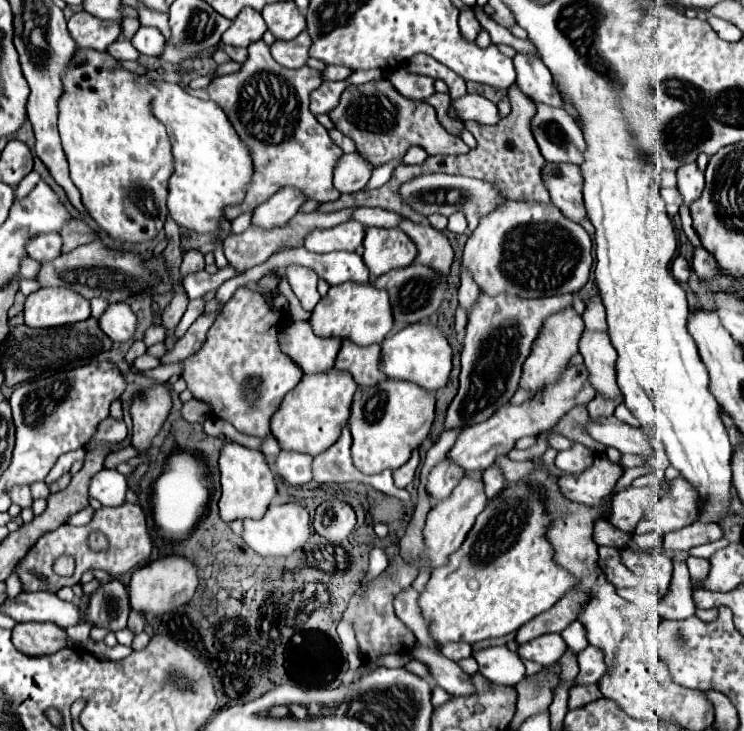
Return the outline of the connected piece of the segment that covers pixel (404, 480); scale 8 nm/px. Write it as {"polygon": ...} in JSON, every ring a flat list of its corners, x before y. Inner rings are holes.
{"polygon":[[414,449,410,461,404,463,402,467,398,467,398,469,392,473,392,477,394,477,394,485,400,487,400,489,404,489,404,487,414,479,416,469,418,469,418,463,420,463,420,455,418,455,418,451]]}

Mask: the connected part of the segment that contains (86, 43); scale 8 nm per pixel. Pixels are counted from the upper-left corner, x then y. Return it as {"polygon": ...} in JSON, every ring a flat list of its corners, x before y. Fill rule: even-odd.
{"polygon":[[86,11,74,13,68,21,68,31,76,45,106,51,120,37,120,25,116,21,100,21]]}

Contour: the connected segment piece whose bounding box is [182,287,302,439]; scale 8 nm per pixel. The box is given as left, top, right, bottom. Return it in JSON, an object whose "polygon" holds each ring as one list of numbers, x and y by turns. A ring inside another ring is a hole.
{"polygon":[[238,287,236,293,220,309,212,327,208,329,202,349,184,361,182,377,188,383,188,391,194,395,194,399,208,403,216,417,226,419,236,427,236,431,244,435,262,437,262,439,268,437,270,417,278,409,284,395,292,391,296,383,302,379,300,367,290,357,286,357,278,347,278,331,282,329,282,325,284,325,284,317,278,311,270,309,260,293,250,291,248,287]]}

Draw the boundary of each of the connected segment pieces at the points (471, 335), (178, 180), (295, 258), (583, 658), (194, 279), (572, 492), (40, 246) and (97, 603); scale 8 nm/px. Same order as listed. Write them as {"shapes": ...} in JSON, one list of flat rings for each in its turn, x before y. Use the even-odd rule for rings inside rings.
{"shapes":[[[480,291,466,325,466,337,462,345,462,371,460,371,460,389,452,399,446,413,446,429,452,427,470,427,492,417,496,409,506,405,520,383,522,363,526,361,534,339,540,333,544,319,550,313,556,313,572,305,572,295,540,297,540,299,522,299,510,297,510,293,500,293,488,297]],[[156,81,156,97,152,99,154,115,168,129,174,155,174,173,170,177,168,211,180,225,196,233,212,233,224,219,224,209,240,205,254,175,248,147,232,129,226,113,212,101,196,99,176,83]],[[300,247,300,249,292,249,292,251,280,251,262,267,264,269,286,269,288,265,308,267,330,285,340,285,346,281,352,281,352,283,370,281,368,267,364,265,364,261,358,253,324,253,324,255,320,255,320,253,310,253,304,247]],[[586,647,578,653,578,665,580,673,576,675,576,683,598,683,598,679,606,673,606,663,602,657,602,651,592,651,592,647]],[[230,265,220,269,216,275,208,275,204,269,202,271,196,271,192,273,190,277,184,279,184,287,186,287,186,293,190,299,196,299,200,295,206,295,206,293,212,293,216,291,226,279,232,279,234,275,238,275]],[[596,455,592,467,574,475,558,477,558,487,562,495,574,503,582,503,588,507,604,507,606,501,612,497,622,473,624,469,608,461,606,455]],[[56,233,40,235,40,237,30,239,28,245,26,245,26,249,28,249,28,255,30,255,32,259,40,261,40,263,52,261,52,259,56,259,56,257,62,253,62,251,60,251,60,249,62,249,62,239,60,239,60,235,56,235]],[[118,579,104,581,92,595,86,621,92,627,108,627,112,631,124,629,128,621,128,593]]]}

